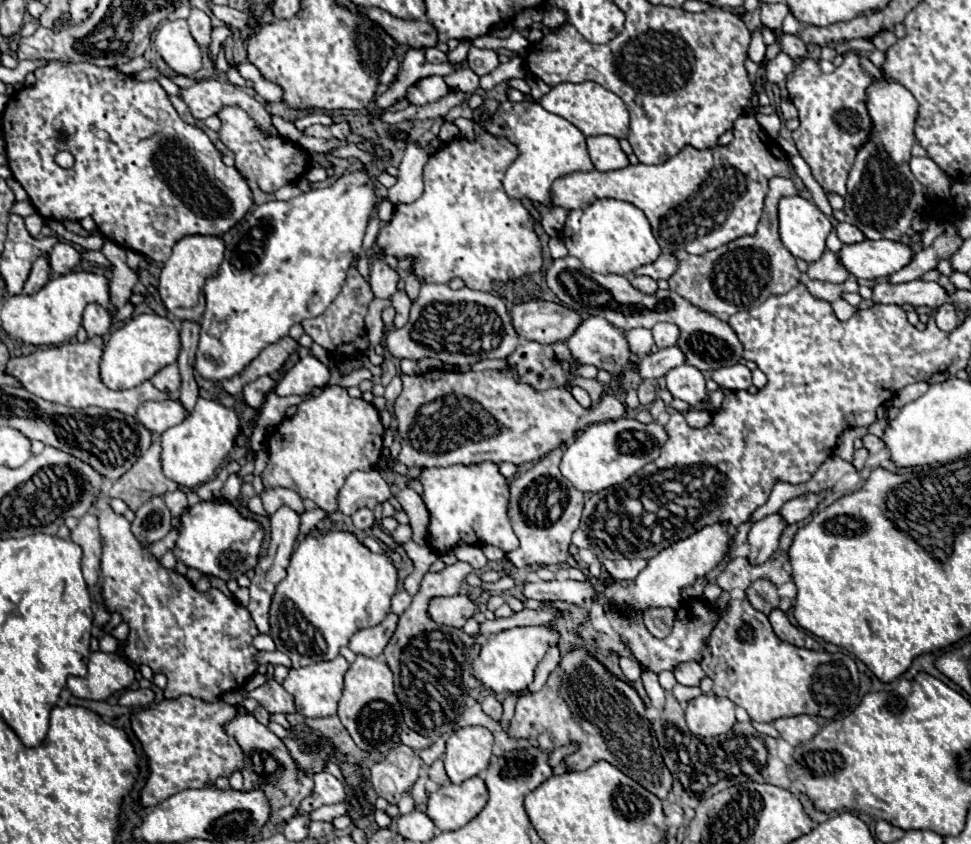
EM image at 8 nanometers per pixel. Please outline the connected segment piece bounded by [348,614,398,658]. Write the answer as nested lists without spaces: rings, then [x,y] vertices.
[[[388,614],[378,626],[358,630],[350,638],[348,648],[354,654],[362,654],[362,656],[368,656],[368,658],[378,658],[382,654],[382,650],[386,648],[388,640],[392,638],[392,634],[396,630],[396,624],[398,624],[398,616],[396,614]]]

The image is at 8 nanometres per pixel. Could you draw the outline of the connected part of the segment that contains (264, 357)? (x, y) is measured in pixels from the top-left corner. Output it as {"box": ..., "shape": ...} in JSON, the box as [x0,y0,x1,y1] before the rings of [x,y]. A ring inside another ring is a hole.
{"box":[240,336,298,384],"shape":[[[284,336],[282,340],[278,340],[276,344],[270,344],[268,348],[264,348],[242,372],[240,372],[240,380],[244,384],[256,380],[258,376],[264,374],[272,374],[276,370],[280,370],[284,366],[284,362],[288,360],[288,356],[292,352],[298,350],[298,342],[290,336]]]}

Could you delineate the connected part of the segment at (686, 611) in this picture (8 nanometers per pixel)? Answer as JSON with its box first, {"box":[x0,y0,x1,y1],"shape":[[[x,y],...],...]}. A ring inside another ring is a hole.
{"box":[604,592,730,672],"shape":[[[722,592],[722,596],[710,606],[702,600],[688,600],[676,620],[674,620],[674,626],[672,626],[672,632],[666,636],[666,638],[656,638],[648,632],[648,628],[644,626],[642,622],[642,614],[636,612],[636,610],[622,610],[622,608],[616,608],[614,604],[604,604],[604,614],[606,618],[610,620],[612,628],[622,636],[626,638],[626,646],[630,648],[632,656],[646,668],[646,670],[652,670],[652,672],[662,672],[662,670],[674,670],[678,664],[682,662],[700,662],[702,660],[702,654],[706,652],[706,640],[712,632],[712,628],[718,624],[720,620],[720,612],[726,608],[726,604],[730,602],[730,594],[728,592]]]}

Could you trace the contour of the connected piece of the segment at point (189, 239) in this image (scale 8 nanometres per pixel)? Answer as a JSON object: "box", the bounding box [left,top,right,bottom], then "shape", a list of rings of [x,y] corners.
{"box":[158,236,224,320],"shape":[[[186,236],[176,242],[172,256],[164,262],[158,278],[158,294],[170,314],[180,320],[202,320],[204,314],[204,282],[208,276],[216,276],[224,260],[224,242],[216,236]]]}

